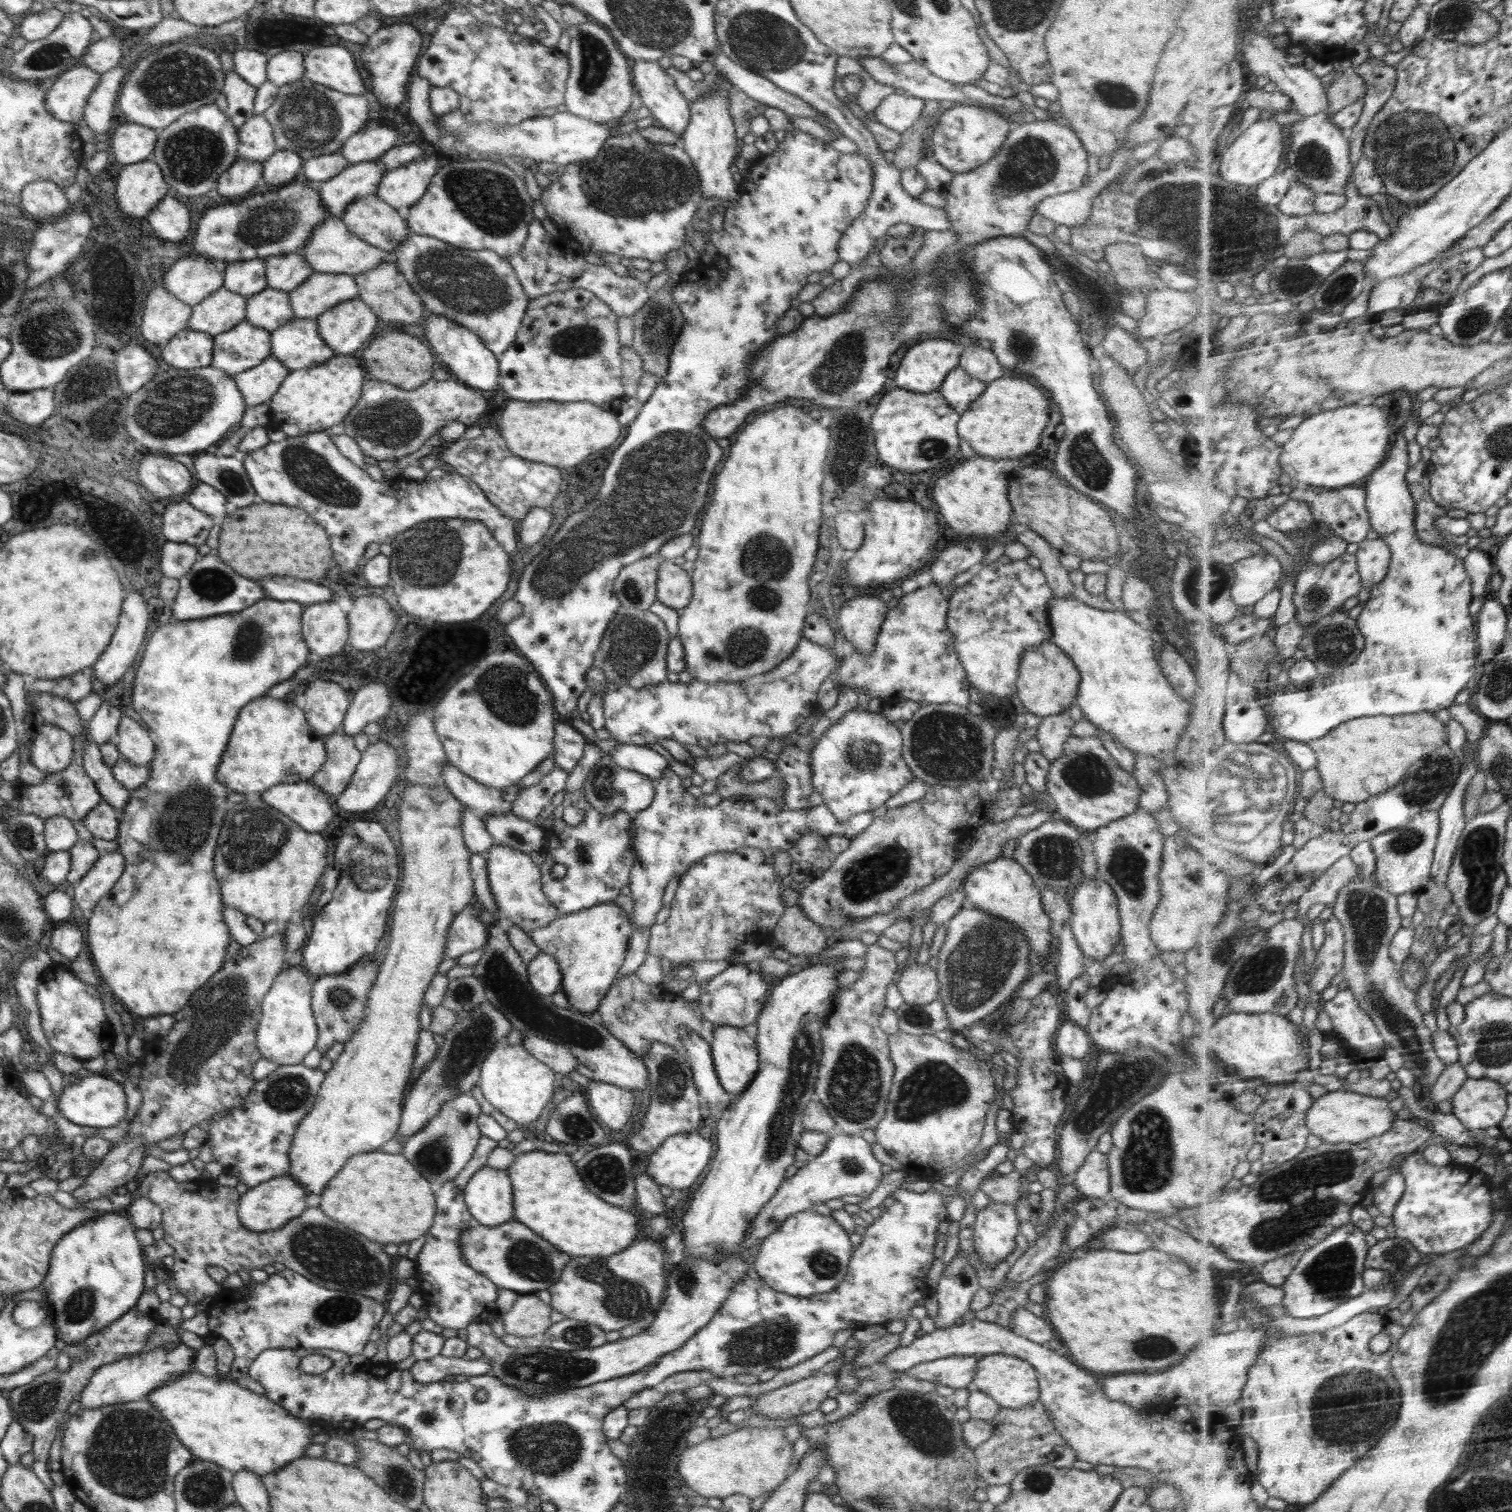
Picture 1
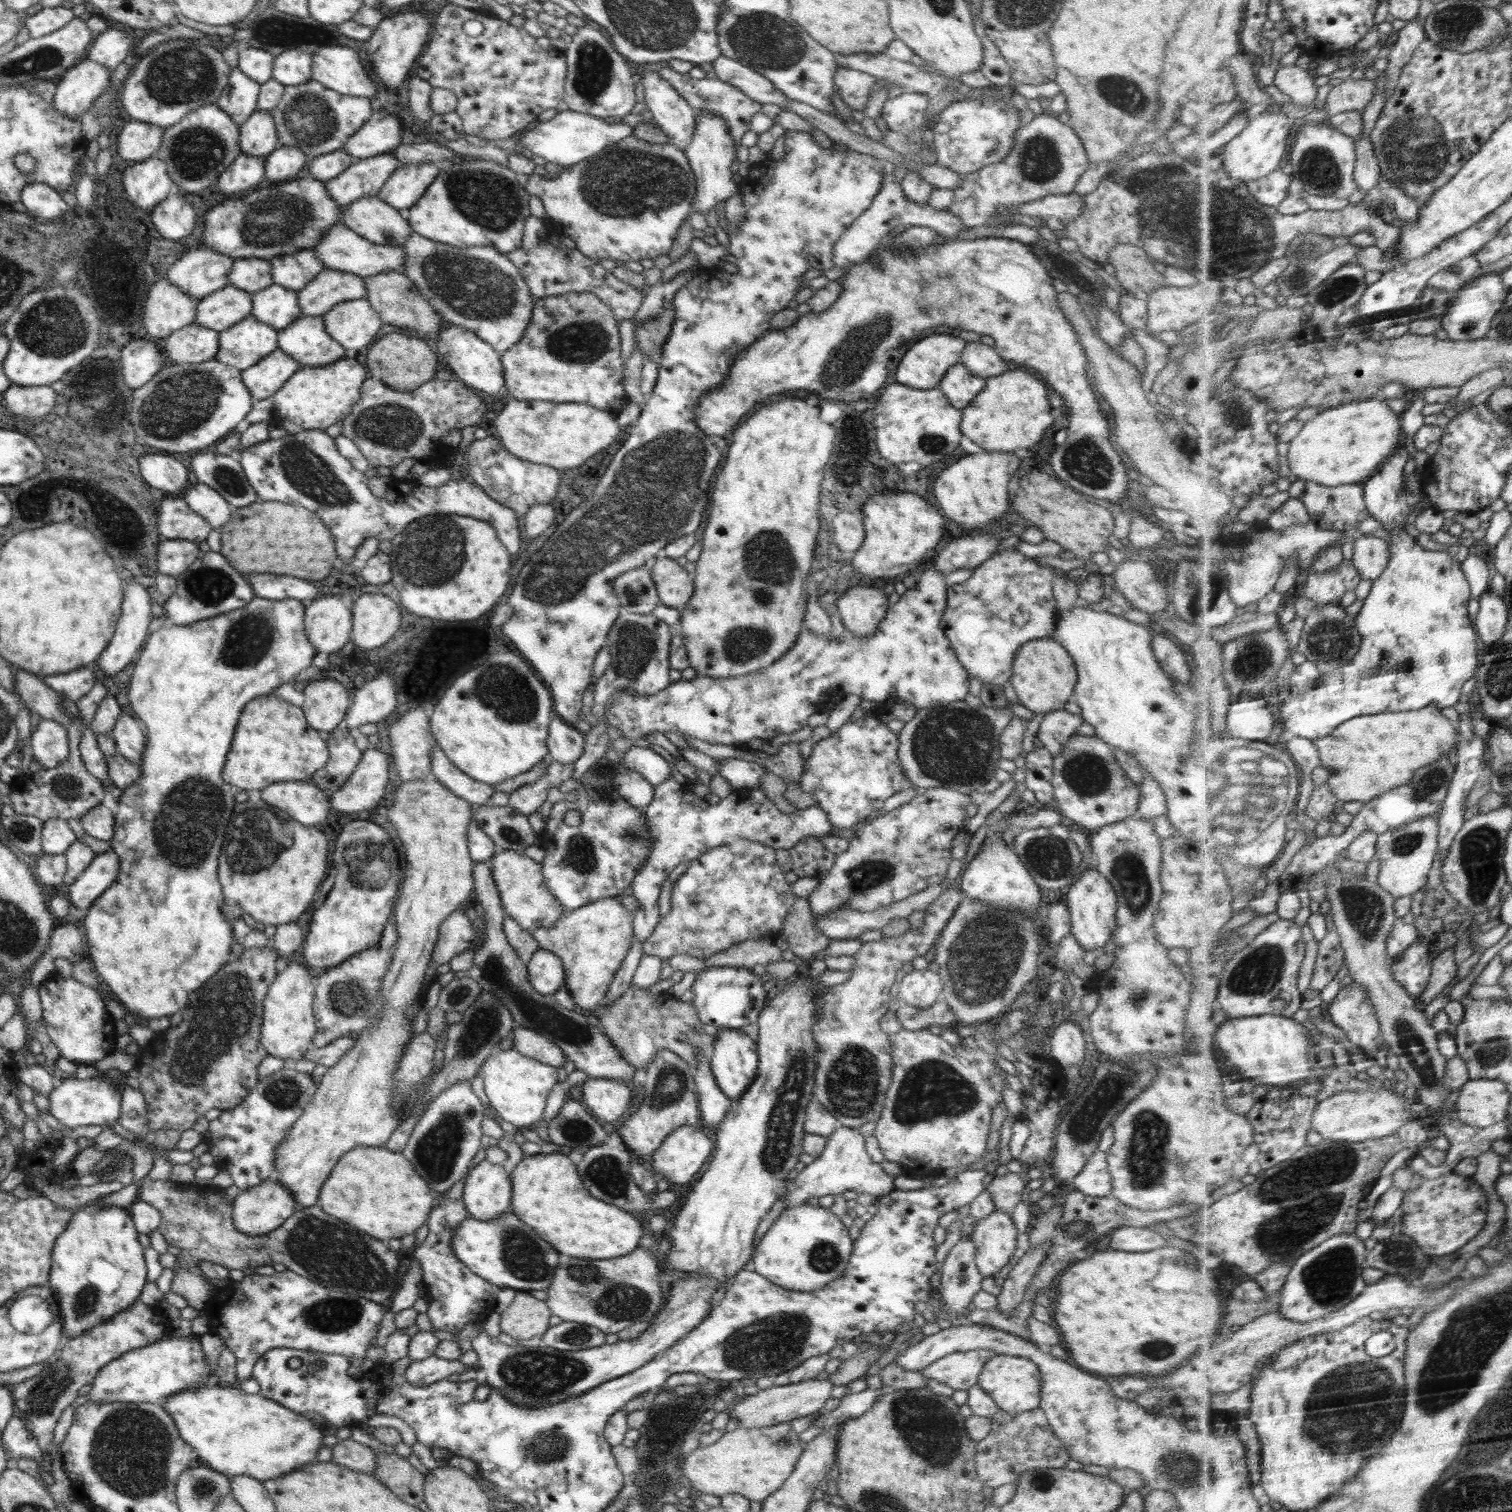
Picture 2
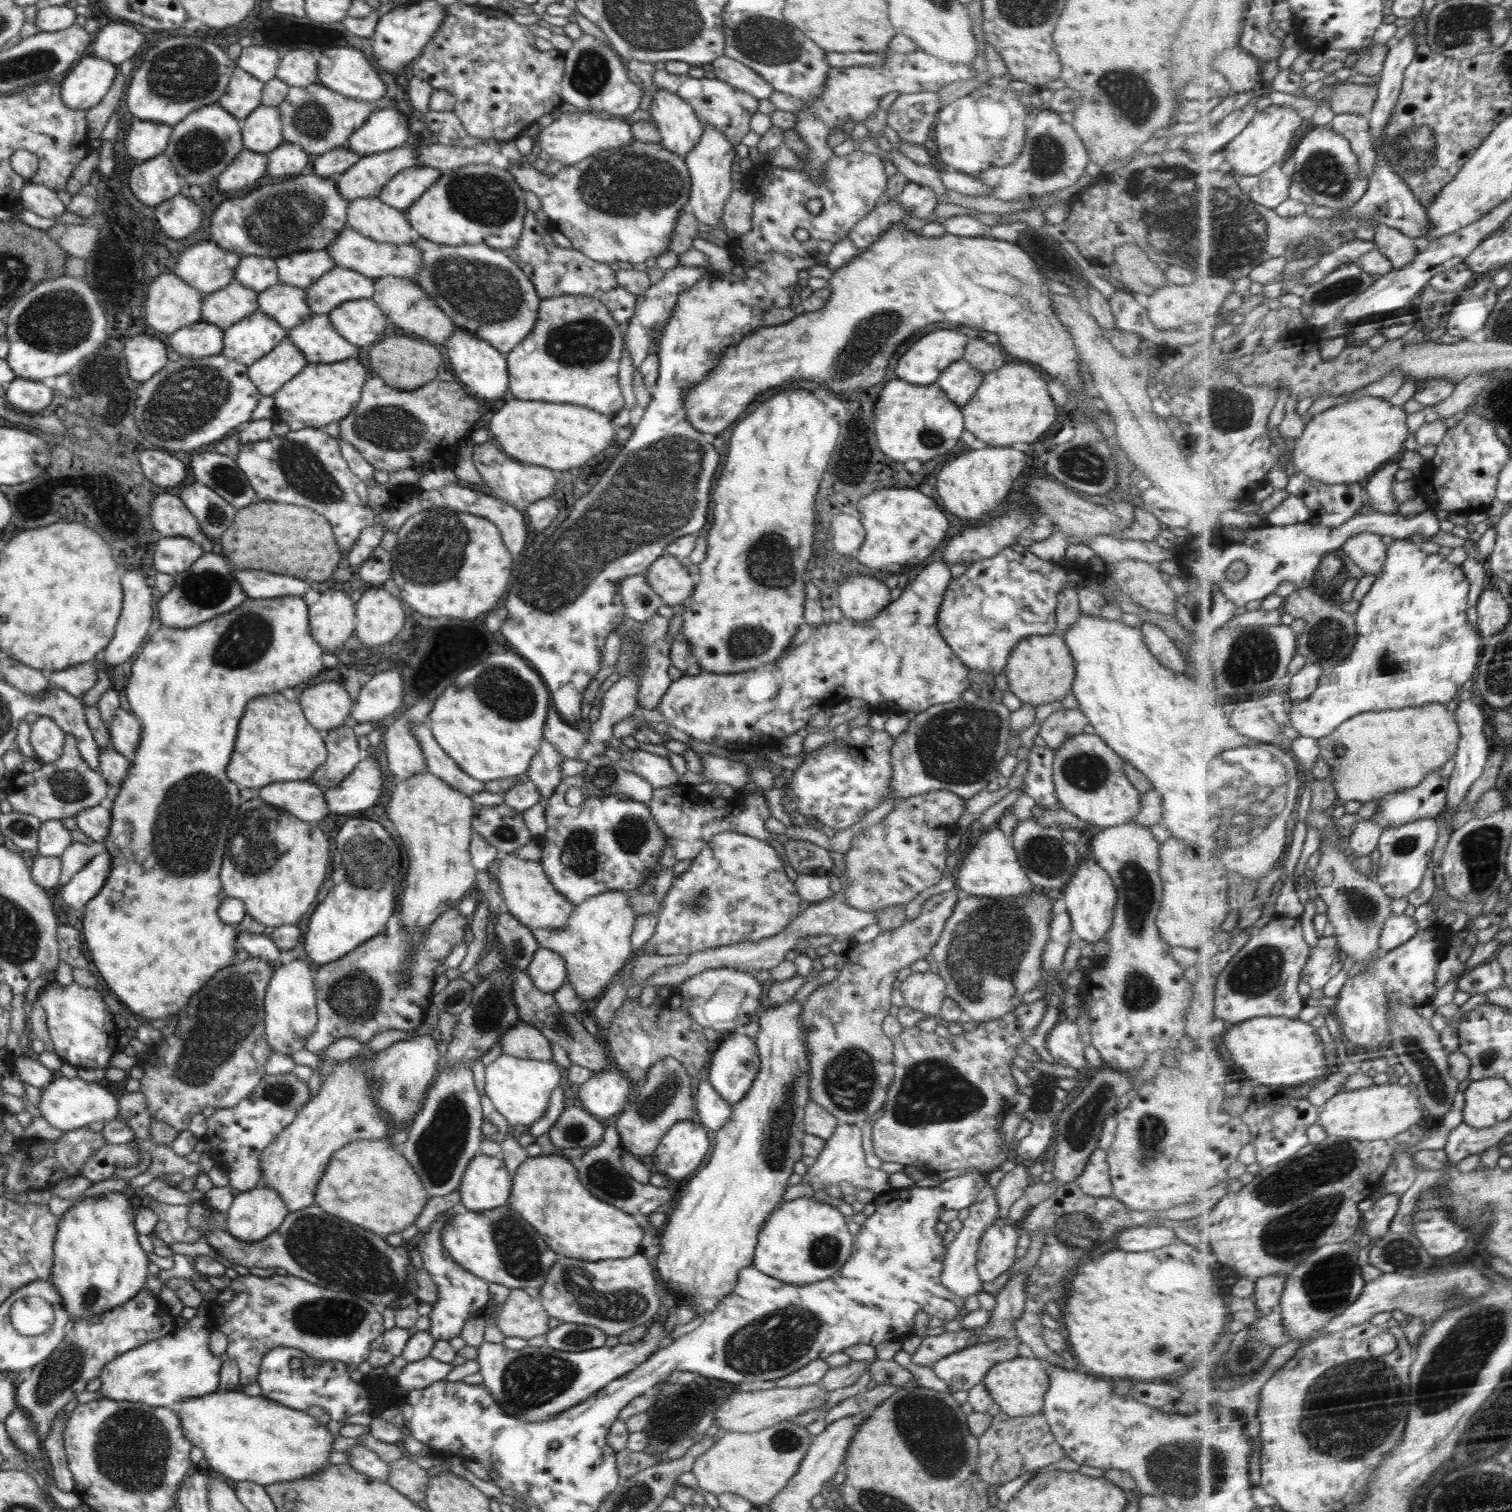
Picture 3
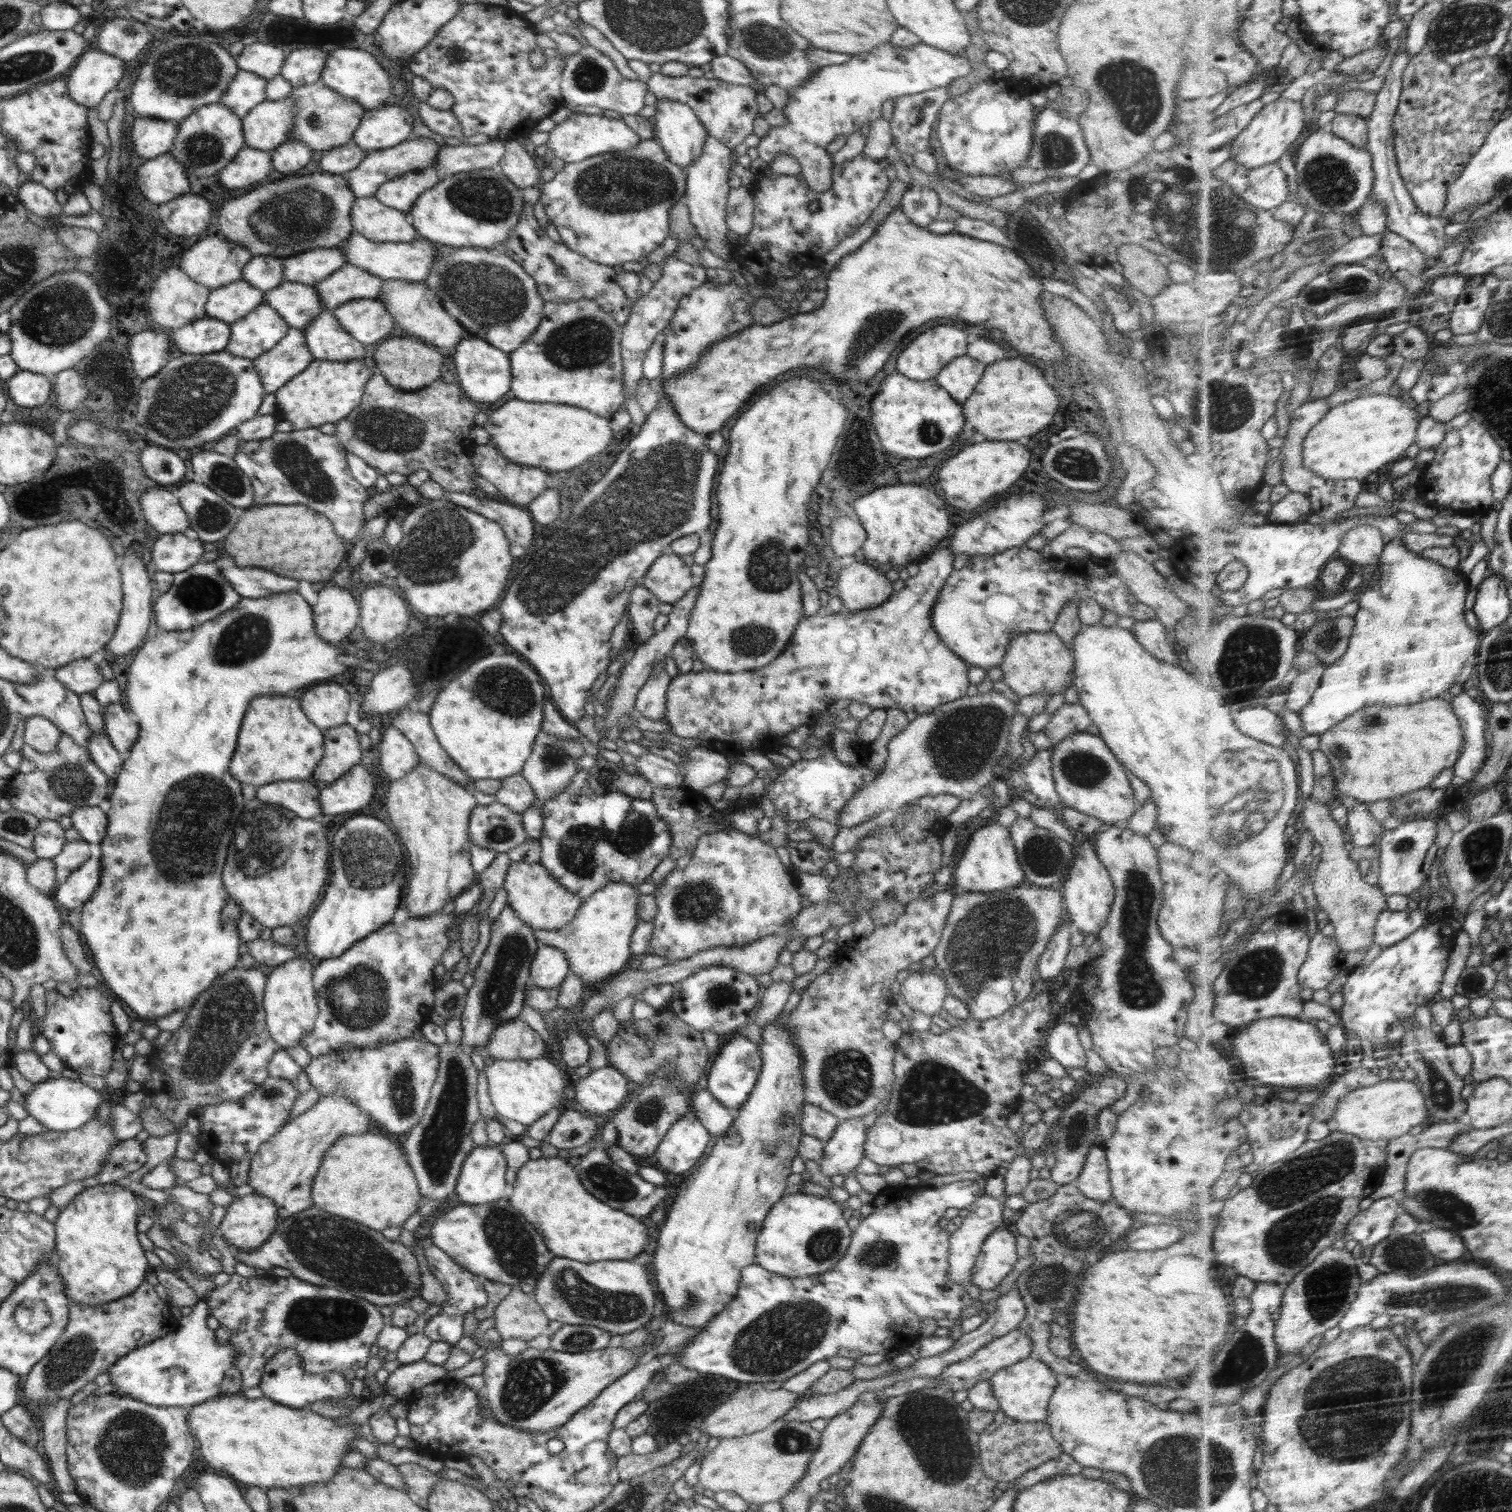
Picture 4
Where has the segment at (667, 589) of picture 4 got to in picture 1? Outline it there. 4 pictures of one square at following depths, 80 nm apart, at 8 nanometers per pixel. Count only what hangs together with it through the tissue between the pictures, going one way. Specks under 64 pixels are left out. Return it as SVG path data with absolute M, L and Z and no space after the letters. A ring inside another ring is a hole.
M665 560L658 567L657 600L680 612L688 606L693 595L693 582L687 572L673 560Z

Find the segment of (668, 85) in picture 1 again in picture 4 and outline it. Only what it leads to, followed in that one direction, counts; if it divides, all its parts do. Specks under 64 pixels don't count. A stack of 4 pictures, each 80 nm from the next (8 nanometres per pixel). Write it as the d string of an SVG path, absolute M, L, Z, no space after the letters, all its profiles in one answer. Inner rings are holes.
M667 98L658 100L657 103L656 114L652 117L656 134L655 139L663 148L668 160L686 170L686 166L692 164L702 154L708 135L707 130L687 104L667 100Z

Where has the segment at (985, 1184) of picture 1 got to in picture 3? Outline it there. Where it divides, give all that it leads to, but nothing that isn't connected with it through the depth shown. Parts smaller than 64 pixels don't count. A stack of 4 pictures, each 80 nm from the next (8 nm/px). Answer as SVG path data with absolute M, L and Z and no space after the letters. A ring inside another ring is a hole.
M1017 1160L1015 1168L1006 1172L994 1188L1001 1218L1008 1218L1010 1206L1025 1193L1026 1187L1030 1184L1029 1175L1028 1163Z

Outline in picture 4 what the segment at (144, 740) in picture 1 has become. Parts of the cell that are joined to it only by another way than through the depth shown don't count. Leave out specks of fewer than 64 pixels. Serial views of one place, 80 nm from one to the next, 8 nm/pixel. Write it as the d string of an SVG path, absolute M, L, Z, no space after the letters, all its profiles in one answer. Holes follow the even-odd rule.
M122 703L105 706L102 714L104 734L122 756L122 761L126 761L130 755L130 747L136 742L140 730L134 714L126 710Z

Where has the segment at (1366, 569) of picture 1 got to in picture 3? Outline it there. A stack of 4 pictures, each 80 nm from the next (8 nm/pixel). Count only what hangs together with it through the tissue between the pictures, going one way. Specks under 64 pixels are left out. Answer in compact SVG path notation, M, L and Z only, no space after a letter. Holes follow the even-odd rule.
M1361 532L1353 536L1340 550L1360 567L1366 575L1378 576L1388 562L1389 546L1382 535L1373 532Z

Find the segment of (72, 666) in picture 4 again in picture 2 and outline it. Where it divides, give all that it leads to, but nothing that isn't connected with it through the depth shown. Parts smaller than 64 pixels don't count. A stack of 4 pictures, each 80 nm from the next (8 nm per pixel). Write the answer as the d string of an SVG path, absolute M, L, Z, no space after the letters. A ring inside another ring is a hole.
M82 667L67 673L46 675L42 680L52 690L68 697L71 701L82 698L95 685L95 675L91 667Z

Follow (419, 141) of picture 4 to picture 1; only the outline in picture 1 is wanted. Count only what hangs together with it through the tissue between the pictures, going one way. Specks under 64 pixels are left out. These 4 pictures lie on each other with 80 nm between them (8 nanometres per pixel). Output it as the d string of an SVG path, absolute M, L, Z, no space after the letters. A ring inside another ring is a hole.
M378 160L357 162L343 168L330 180L321 182L318 192L328 214L340 217L350 203L376 195L387 171Z

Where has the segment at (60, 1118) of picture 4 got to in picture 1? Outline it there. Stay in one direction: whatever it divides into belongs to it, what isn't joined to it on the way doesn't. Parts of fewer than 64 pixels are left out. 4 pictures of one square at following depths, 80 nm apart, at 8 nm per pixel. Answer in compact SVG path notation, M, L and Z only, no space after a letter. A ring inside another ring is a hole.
M105 1072L81 1078L77 1083L65 1086L57 1098L57 1108L66 1120L74 1124L85 1128L108 1128L124 1120L127 1109L126 1099L122 1079Z

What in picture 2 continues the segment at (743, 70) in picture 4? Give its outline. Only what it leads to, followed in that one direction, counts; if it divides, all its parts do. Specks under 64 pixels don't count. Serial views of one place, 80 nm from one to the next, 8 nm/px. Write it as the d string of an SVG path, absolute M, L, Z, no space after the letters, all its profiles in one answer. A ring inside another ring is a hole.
M722 54L713 60L712 66L721 82L738 88L752 100L762 105L775 104L781 109L787 109L790 98L774 87L768 78L754 72L749 66Z

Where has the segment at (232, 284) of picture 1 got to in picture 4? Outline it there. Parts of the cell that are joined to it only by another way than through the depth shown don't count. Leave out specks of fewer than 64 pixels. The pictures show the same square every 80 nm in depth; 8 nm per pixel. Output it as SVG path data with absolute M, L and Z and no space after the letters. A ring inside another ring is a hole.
M253 255L242 271L242 280L263 294L284 282L283 259L270 255Z

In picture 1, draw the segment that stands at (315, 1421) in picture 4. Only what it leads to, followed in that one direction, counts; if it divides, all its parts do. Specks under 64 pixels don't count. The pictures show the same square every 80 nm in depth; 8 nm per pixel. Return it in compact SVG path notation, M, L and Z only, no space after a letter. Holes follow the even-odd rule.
M188 1370L166 1385L153 1390L147 1401L172 1425L178 1440L193 1454L194 1458L213 1462L230 1472L246 1469L262 1477L276 1472L293 1460L304 1458L306 1448L313 1436L307 1421L291 1415L287 1410L275 1405L265 1395L259 1395L242 1388L235 1380L206 1377L196 1370Z

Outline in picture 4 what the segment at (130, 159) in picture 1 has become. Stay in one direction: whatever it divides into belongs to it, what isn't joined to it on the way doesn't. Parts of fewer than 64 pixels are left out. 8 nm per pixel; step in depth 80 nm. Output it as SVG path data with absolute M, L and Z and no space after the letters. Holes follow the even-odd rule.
M137 117L130 130L136 154L148 160L170 152L178 129L179 124L171 120Z

